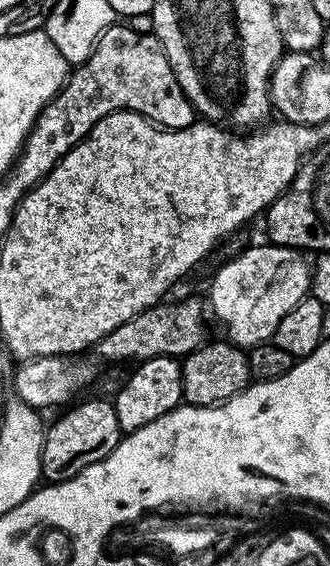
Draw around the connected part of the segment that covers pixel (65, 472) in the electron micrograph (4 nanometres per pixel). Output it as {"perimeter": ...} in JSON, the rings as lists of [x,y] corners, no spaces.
{"perimeter":[[[84,401],[81,405],[73,404],[69,413],[64,413],[53,425],[47,426],[44,435],[44,450],[40,453],[40,472],[49,482],[65,481],[74,475],[78,475],[86,467],[106,459],[114,447],[118,447],[122,430],[118,423],[115,404],[108,401]]]}

